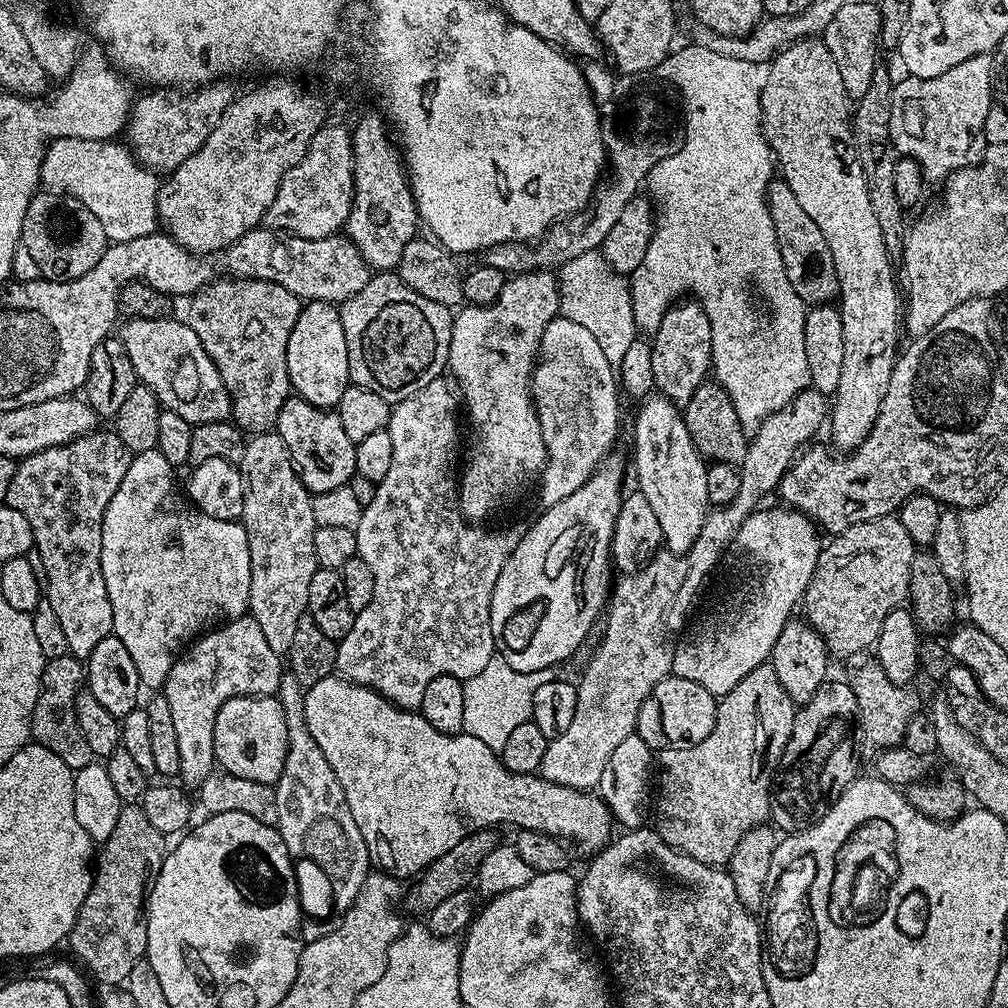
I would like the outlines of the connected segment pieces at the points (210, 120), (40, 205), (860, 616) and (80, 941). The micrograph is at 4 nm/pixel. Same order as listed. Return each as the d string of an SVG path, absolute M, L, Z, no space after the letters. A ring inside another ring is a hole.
M218 80L182 94L179 89L157 87L145 96L137 95L132 102L126 125L126 143L139 164L157 174L168 174L194 154L206 142L218 124L226 106L234 98L227 81ZM128 136L128 137L127 137ZM164 172L164 173L163 173Z
M40 190L33 196L30 206L26 206L20 243L30 250L43 279L77 280L98 263L110 241L102 230L102 222L98 222L82 202L73 196Z
M896 514L874 518L870 522L858 522L844 532L835 533L829 540L832 541L821 547L812 580L804 591L802 616L811 628L816 629L817 634L824 637L833 657L856 656L875 645L882 622L886 622L886 614L908 600L910 562L914 562L918 545L912 541L910 534L906 534L906 526L902 526Z
M128 802L120 809L114 834L103 841L101 848L94 860L90 894L86 894L70 933L70 945L76 951L75 959L93 977L108 984L104 986L120 986L148 951L148 890L158 878L158 870L162 870L166 837L154 830L139 803Z

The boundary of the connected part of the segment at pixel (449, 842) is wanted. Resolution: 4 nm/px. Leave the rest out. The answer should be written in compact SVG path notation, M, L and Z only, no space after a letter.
M336 674L305 691L304 717L314 742L322 746L322 754L330 762L330 770L342 782L350 814L354 814L379 871L397 878L415 877L442 854L454 850L470 832L496 824L520 825L520 798L514 794L514 780L504 780L508 768L486 742L463 734L442 734L419 711L391 704L374 690L351 684Z

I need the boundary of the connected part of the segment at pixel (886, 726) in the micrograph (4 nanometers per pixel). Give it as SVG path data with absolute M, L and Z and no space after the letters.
M868 658L865 664L860 664L850 675L850 683L854 690L854 702L856 703L856 720L858 721L858 732L864 735L864 744L872 751L872 754L879 754L885 748L898 748L904 743L906 726L910 718L921 711L920 700L911 692L911 687L895 684L886 676L886 670L876 663L875 659Z

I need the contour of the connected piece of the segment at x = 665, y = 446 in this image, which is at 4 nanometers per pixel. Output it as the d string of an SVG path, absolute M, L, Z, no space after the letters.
M653 394L636 412L632 442L636 446L635 487L650 502L664 535L663 547L670 552L685 552L694 546L710 511L706 492L709 465L686 430L683 411L665 396Z

